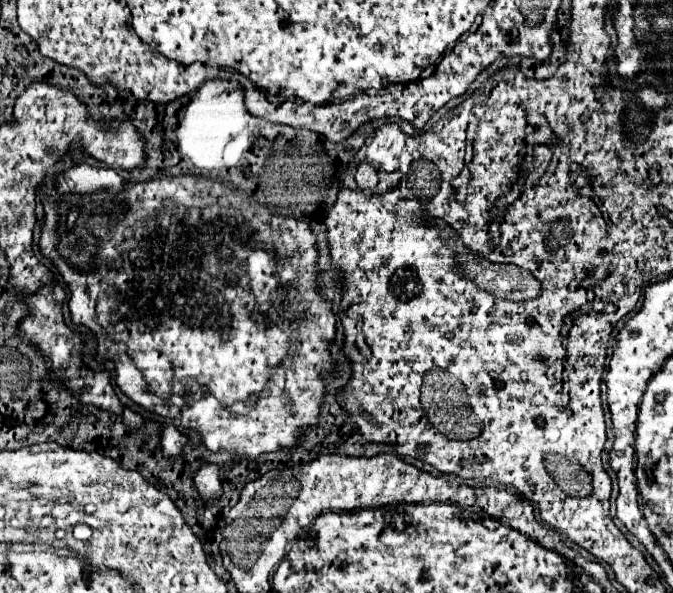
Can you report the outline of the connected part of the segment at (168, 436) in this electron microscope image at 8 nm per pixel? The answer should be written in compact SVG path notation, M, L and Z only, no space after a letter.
M163 424L163 432L161 432L161 448L163 448L165 458L169 458L169 456L179 458L185 444L187 444L187 438L185 438L173 424Z

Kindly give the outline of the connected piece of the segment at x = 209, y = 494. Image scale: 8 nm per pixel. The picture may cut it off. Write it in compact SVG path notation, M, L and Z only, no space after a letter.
M203 464L199 472L195 472L195 488L205 500L213 500L221 494L221 480L219 468L215 464Z

